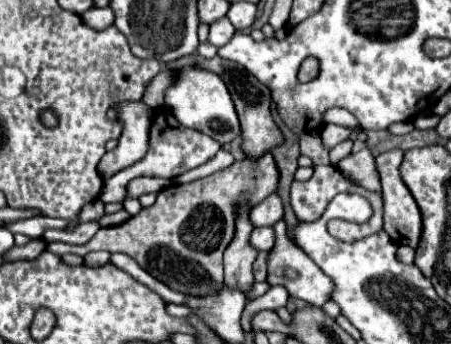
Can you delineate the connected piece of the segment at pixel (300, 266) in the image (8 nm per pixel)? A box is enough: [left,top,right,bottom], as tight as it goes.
[267,219,333,307]

